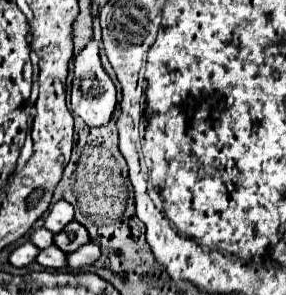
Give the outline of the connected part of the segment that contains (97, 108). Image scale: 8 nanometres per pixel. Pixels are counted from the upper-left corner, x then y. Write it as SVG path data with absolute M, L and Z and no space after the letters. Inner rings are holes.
M91 41L77 57L75 57L75 75L71 83L71 109L75 115L79 115L89 127L103 127L111 121L113 111L117 107L115 97L115 85L111 77L105 73L101 59L99 59L99 47L95 41Z

